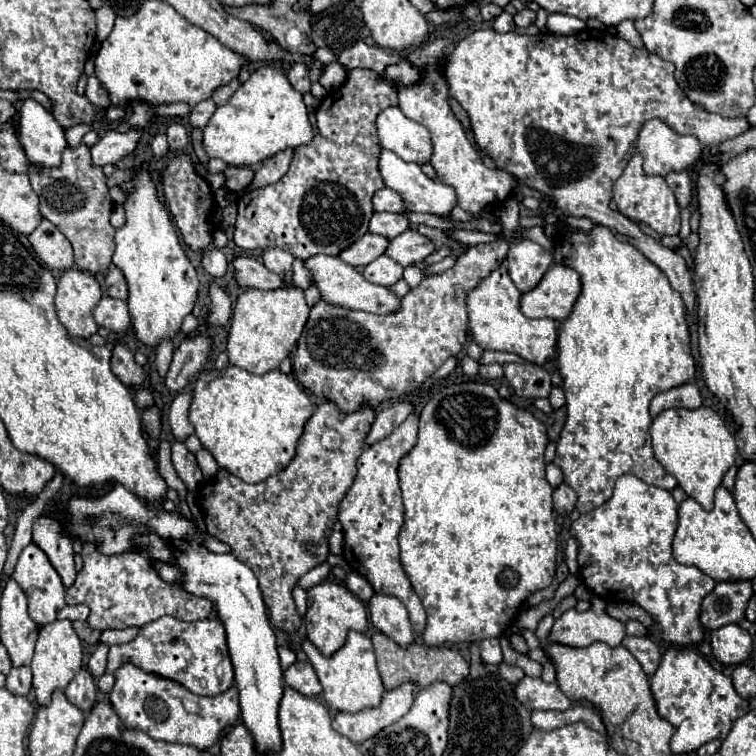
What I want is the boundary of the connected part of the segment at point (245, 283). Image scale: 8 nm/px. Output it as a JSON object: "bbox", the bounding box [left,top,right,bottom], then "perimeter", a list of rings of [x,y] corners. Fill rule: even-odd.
{"bbox":[233,257,287,289],"perimeter":[[[237,257],[233,261],[235,265],[235,279],[241,287],[253,287],[253,289],[279,289],[287,285],[283,275],[271,273],[261,261],[249,259],[249,257]]]}

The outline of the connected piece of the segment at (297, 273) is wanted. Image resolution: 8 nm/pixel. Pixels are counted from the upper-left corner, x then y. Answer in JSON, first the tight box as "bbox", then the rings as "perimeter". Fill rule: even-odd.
{"bbox":[289,259,313,289],"perimeter":[[[299,259],[293,261],[293,275],[291,275],[289,285],[299,287],[299,289],[307,289],[307,287],[313,285],[313,275],[311,275],[311,271],[309,271],[309,269],[305,267],[305,263],[299,261]]]}

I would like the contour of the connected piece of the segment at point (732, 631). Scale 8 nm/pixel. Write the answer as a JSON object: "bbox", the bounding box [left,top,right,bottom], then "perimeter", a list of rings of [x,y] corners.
{"bbox":[711,625,753,665],"perimeter":[[[725,625],[711,631],[711,649],[713,657],[723,665],[737,665],[751,655],[753,641],[739,625]]]}

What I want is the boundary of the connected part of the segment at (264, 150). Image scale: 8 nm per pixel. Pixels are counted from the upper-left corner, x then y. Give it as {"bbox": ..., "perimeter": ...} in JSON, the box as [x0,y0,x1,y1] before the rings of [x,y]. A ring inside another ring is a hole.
{"bbox":[203,65,313,165],"perimeter":[[[263,65],[251,73],[251,77],[231,95],[231,99],[217,107],[207,127],[203,129],[203,147],[209,157],[219,157],[227,165],[255,165],[279,151],[309,145],[313,139],[313,127],[307,117],[303,95],[295,91],[287,75],[273,67]]]}

